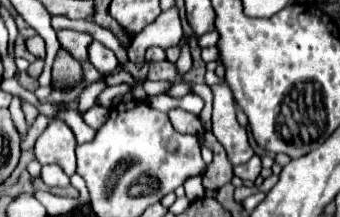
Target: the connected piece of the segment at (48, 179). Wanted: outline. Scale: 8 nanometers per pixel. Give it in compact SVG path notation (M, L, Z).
M52 164L42 166L42 180L44 180L46 186L68 186L70 184L70 180L62 172L62 168L60 166L52 166Z

